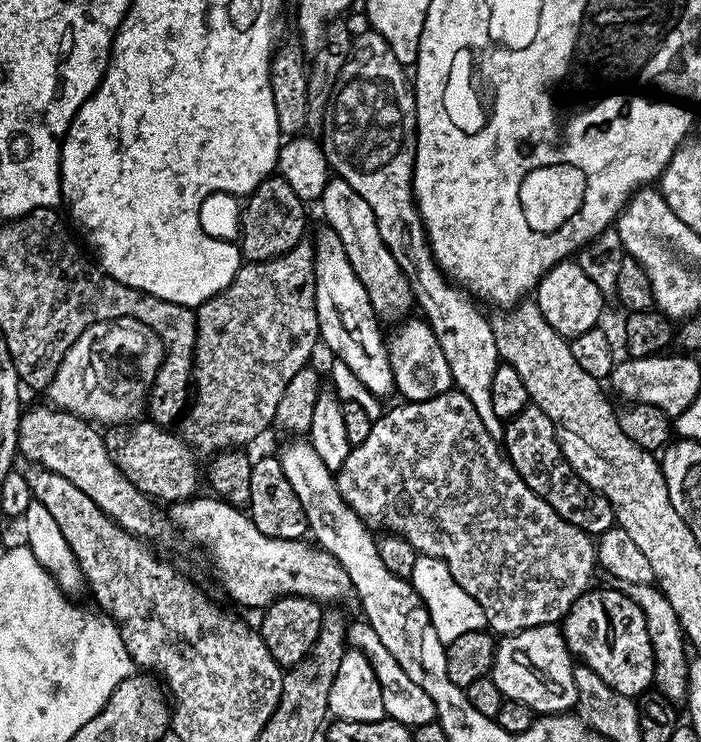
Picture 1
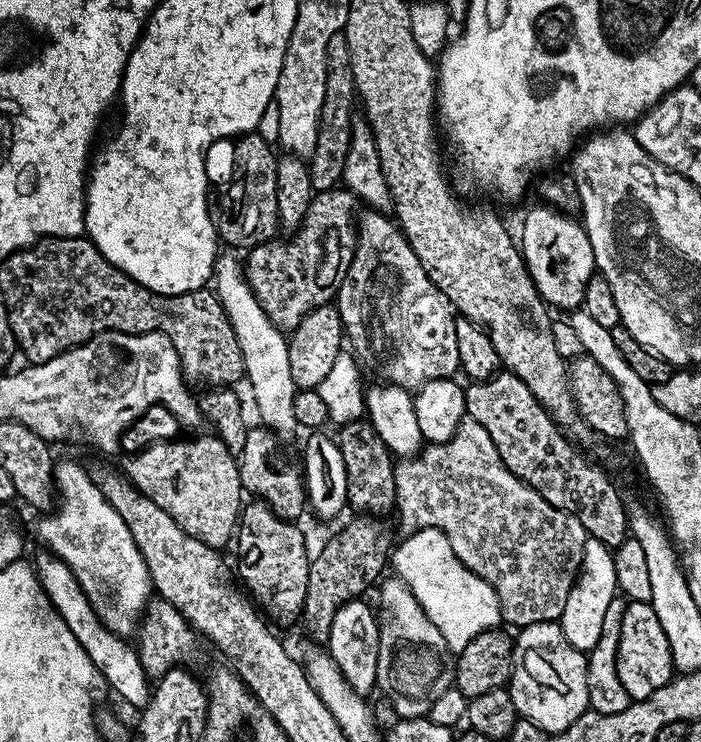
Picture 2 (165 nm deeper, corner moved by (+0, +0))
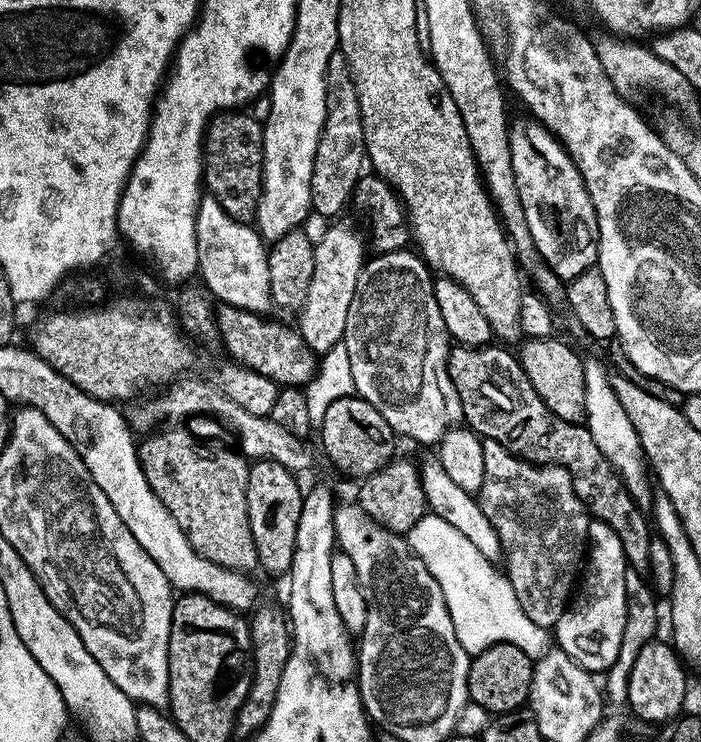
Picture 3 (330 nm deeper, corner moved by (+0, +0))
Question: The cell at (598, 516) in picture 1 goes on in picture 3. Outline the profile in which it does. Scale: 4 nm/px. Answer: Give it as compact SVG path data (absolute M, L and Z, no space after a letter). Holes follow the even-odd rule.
M456 346L449 351L448 369L462 402L463 423L484 440L498 442L519 460L558 464L566 469L589 517L606 522L606 526L618 534L629 568L647 573L654 532L645 509L639 508L619 474L606 462L602 450L594 446L594 438L590 438L587 427L566 422L550 411L546 402L538 398L534 386L530 386L530 378L526 378L519 359L507 351L511 352L504 346Z

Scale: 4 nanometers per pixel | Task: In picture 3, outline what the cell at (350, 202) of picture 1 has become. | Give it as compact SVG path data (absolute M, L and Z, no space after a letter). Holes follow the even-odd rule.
M412 250L382 252L373 255L373 257L373 260L372 257L365 259L364 269L361 270L358 278L358 286L354 290L354 298L350 302L350 314L346 314L346 330L344 331L343 342L350 356L350 369L353 374L355 395L361 396L366 402L370 402L370 406L374 406L378 410L378 414L382 414L382 418L386 418L386 422L390 422L392 431L396 433L397 437L409 436L410 439L417 440L420 444L439 445L445 434L448 433L448 429L457 427L463 421L464 411L462 410L458 390L450 378L450 370L448 369L450 337L446 330L446 322L442 322L442 310L438 310L438 302L434 298L433 273L423 259Z

